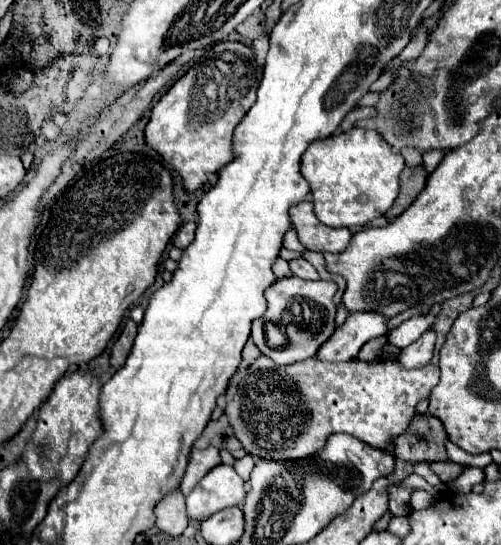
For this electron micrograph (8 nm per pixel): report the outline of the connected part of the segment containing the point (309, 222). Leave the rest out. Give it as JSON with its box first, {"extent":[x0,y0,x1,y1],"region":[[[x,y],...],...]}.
{"extent":[291,200,353,252],"region":[[[303,200],[291,208],[291,222],[299,234],[299,242],[313,252],[343,252],[353,234],[349,228],[329,228],[313,212],[313,204]]]}

